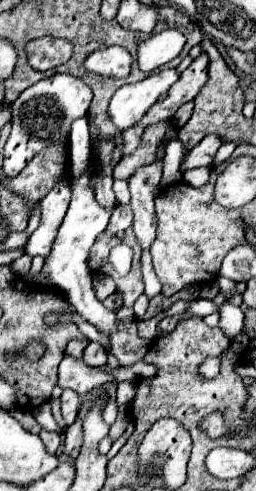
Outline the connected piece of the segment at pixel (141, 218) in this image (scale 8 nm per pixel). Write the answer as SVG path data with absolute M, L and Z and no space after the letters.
M155 161L137 169L129 179L131 191L131 209L133 209L133 231L141 247L149 247L155 237L155 209L153 209L153 191L159 185L163 163Z

